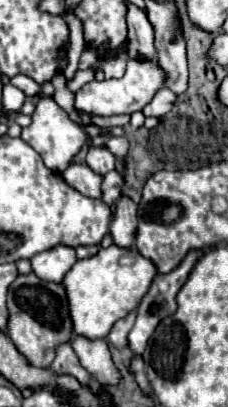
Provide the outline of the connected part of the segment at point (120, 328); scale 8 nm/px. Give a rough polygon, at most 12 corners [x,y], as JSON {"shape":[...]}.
{"shape":[[135,312],[117,320],[107,336],[115,348],[127,346]]}

